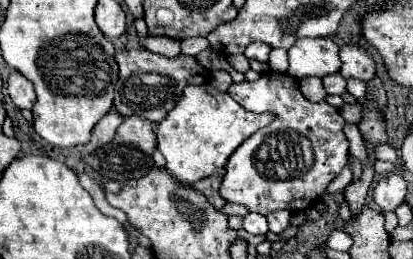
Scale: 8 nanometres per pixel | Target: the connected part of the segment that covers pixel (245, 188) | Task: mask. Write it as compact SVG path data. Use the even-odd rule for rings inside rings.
M263 73L257 81L233 83L227 93L247 111L275 111L277 119L263 131L245 139L239 151L225 165L219 195L227 203L245 205L249 211L267 215L269 211L305 211L327 185L343 171L349 155L349 141L343 133L345 121L339 109L327 103L311 103L299 91L295 77L287 73Z

